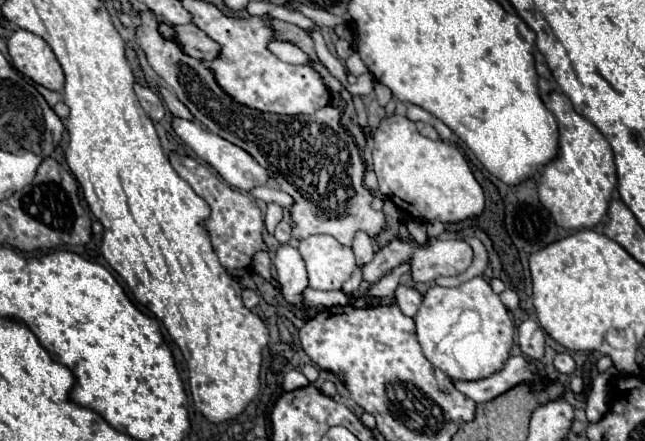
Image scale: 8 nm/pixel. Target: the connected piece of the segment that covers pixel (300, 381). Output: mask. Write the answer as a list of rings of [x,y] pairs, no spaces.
[[[299,369],[289,371],[283,379],[283,389],[285,391],[295,391],[295,389],[301,389],[301,387],[305,387],[305,375]]]

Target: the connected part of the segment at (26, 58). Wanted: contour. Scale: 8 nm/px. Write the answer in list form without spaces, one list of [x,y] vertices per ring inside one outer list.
[[[15,29],[13,35],[7,39],[7,47],[13,65],[23,75],[31,77],[35,83],[51,91],[63,91],[63,69],[51,47],[39,35],[25,29]]]

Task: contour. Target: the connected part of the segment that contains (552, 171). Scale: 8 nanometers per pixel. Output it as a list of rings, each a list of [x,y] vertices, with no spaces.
[[[551,93],[547,107],[559,123],[559,157],[543,167],[539,179],[539,199],[551,211],[563,229],[593,229],[607,213],[613,189],[617,187],[617,171],[613,149],[599,129],[583,119],[565,95]]]

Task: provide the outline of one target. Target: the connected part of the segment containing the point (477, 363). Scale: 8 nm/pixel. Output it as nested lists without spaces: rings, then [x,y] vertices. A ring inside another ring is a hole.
[[[475,277],[455,289],[433,285],[425,293],[415,323],[425,357],[457,381],[485,379],[503,369],[515,337],[509,311],[483,277]]]

